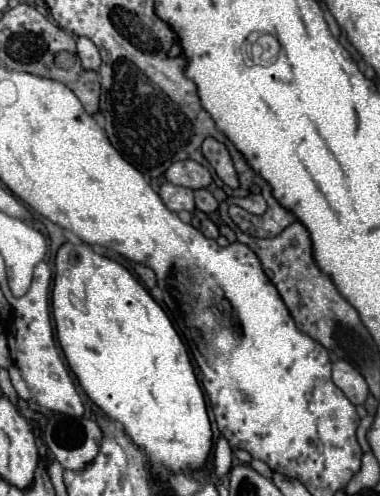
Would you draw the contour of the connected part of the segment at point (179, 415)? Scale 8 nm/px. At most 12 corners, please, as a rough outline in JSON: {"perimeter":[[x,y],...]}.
{"perimeter":[[89,244],[55,256],[56,337],[151,460],[197,470],[203,390],[145,286]]}

